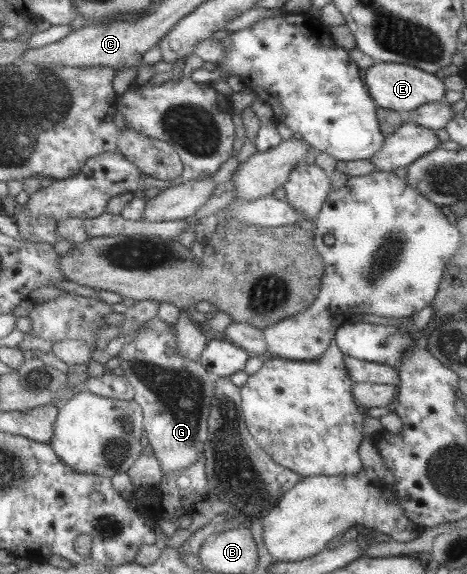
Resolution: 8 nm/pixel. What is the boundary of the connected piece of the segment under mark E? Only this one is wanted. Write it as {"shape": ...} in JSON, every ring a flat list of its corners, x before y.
{"shape":[[376,61,367,69,364,83,368,87,374,105,380,108,397,111,398,113,412,112,424,103,445,101,445,89,442,80,426,71,400,63,383,63]]}

